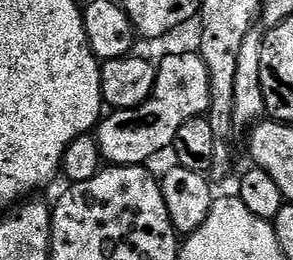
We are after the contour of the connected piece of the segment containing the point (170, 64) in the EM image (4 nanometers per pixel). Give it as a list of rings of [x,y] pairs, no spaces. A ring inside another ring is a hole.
[[[198,53],[167,55],[157,63],[155,87],[141,105],[132,110],[108,113],[97,127],[104,163],[112,166],[142,166],[162,150],[170,151],[185,120],[202,118],[211,107],[211,81],[205,60]]]

